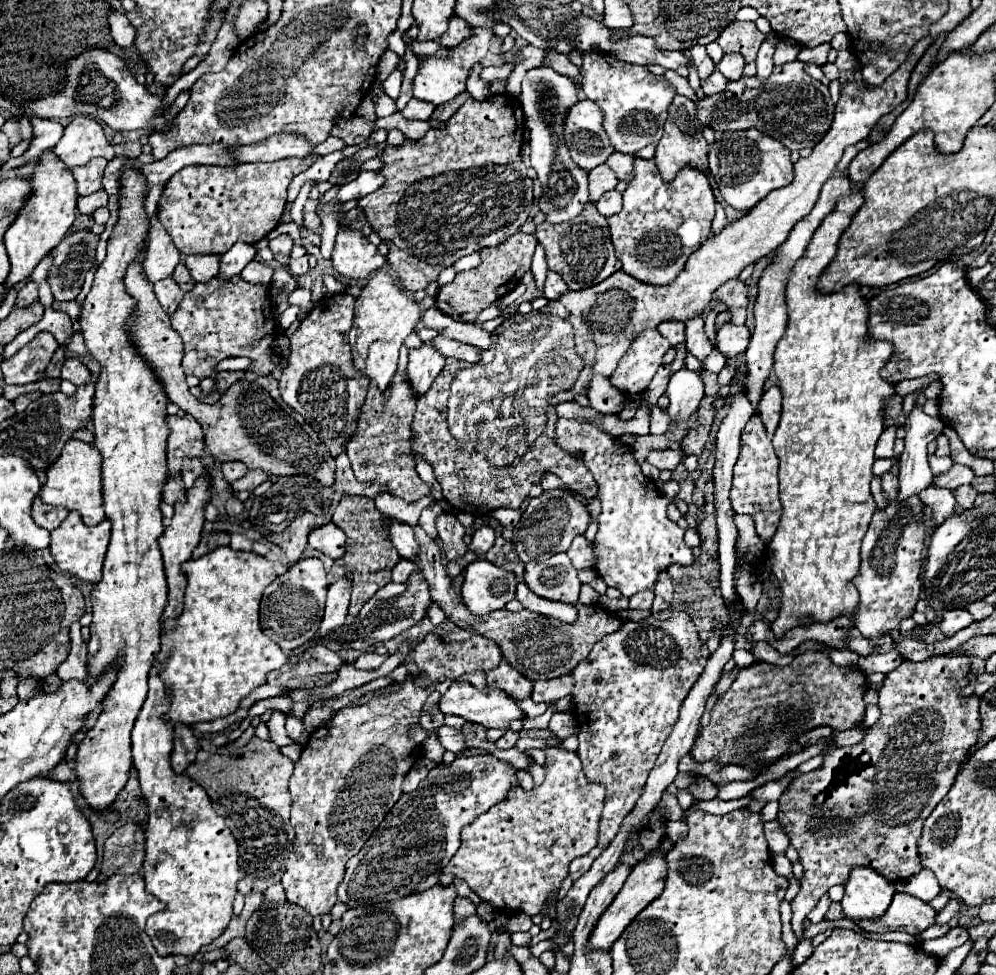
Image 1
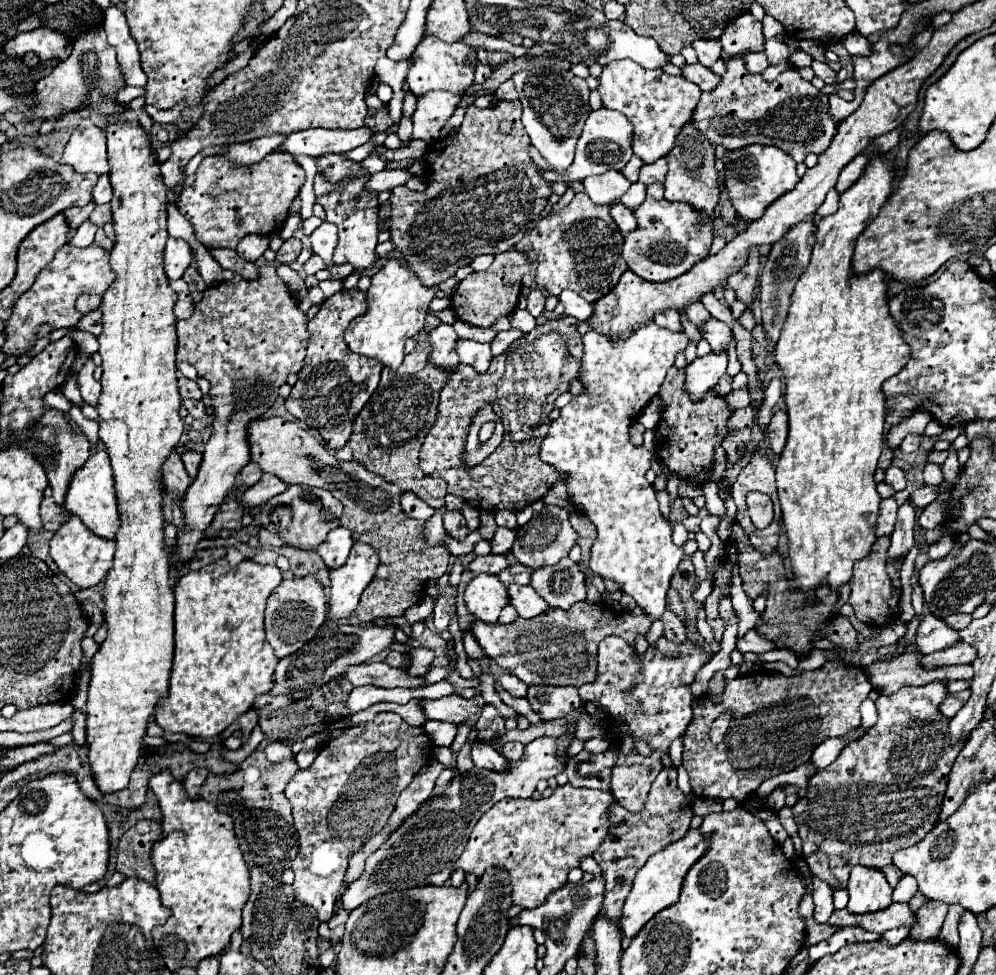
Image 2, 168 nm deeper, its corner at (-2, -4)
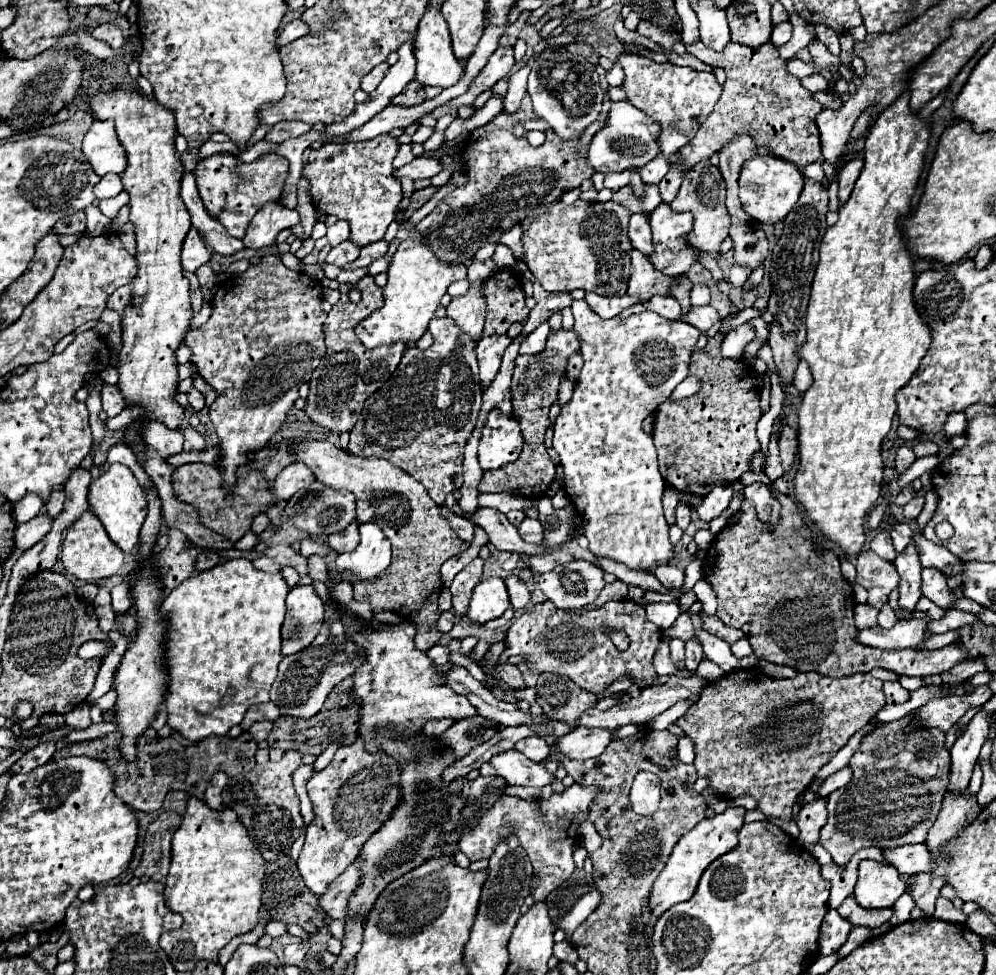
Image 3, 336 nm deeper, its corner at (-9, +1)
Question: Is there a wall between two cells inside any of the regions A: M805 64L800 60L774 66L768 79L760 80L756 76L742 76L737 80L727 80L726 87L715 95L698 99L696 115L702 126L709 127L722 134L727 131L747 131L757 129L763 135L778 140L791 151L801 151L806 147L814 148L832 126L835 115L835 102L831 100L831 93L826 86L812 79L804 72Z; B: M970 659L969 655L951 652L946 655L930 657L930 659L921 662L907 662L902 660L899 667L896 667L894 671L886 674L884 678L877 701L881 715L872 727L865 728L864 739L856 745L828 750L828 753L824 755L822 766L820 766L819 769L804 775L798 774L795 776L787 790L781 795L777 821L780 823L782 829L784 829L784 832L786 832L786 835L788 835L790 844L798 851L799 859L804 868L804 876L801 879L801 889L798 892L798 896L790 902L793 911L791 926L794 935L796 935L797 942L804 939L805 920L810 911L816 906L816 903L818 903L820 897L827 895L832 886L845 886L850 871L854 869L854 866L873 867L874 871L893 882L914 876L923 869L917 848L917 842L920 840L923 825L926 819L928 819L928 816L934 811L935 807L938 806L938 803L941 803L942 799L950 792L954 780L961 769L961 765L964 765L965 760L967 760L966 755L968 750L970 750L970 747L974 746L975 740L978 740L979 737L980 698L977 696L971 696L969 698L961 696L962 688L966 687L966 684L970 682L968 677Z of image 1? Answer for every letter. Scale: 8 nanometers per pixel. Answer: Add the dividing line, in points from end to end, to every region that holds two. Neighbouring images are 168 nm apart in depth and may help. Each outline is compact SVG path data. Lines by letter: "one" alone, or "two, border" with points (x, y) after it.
A: one
B: one

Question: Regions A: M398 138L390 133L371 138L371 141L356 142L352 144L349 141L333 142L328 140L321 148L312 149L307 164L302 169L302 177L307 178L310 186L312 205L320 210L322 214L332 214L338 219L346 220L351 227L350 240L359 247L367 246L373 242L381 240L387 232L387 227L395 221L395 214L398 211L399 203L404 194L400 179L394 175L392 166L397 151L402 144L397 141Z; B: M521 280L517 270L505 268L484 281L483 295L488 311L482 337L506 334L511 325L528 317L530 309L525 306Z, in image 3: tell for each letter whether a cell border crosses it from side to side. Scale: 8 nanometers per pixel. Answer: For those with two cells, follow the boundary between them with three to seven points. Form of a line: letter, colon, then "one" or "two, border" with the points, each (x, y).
A: one
B: one

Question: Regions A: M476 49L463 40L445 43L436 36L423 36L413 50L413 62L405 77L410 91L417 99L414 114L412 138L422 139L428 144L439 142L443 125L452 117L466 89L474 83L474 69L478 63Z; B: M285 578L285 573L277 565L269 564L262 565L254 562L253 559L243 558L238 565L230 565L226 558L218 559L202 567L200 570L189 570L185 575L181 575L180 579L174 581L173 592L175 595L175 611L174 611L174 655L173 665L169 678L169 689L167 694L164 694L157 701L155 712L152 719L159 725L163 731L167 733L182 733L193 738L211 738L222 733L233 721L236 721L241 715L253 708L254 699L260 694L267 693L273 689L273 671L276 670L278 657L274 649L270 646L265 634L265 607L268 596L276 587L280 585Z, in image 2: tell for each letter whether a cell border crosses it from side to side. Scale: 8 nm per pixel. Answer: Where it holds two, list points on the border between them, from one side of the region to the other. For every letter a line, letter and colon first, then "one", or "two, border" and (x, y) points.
A: two, border (463, 93), (454, 93), (450, 90), (429, 90), (418, 97)
B: one

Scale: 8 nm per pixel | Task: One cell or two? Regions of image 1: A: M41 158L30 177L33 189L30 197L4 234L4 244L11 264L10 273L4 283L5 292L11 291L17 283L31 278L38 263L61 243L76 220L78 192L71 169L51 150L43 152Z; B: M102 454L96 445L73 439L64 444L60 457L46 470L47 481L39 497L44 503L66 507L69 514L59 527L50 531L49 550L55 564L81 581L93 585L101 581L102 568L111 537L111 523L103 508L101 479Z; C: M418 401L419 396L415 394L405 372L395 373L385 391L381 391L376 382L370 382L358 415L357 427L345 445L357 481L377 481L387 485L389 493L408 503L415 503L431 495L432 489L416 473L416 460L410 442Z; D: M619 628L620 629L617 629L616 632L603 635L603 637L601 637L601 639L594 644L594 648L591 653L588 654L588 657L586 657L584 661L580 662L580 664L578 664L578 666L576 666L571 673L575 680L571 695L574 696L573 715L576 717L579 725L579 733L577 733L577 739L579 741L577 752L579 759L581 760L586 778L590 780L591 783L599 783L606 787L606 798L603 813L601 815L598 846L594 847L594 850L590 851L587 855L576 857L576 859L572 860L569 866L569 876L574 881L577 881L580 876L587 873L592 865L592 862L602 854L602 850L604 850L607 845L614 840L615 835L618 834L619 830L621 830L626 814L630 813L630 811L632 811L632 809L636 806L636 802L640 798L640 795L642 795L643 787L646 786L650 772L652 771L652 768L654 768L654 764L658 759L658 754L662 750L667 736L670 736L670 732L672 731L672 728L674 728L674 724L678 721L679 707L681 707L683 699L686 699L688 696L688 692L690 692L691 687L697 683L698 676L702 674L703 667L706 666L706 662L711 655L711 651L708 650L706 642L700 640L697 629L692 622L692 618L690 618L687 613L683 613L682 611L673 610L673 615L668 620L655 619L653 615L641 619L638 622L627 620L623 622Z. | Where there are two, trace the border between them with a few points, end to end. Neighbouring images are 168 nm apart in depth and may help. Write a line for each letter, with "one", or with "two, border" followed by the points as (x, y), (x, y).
A: one
B: two, border (69, 510), (74, 510), (87, 525), (95, 525), (104, 518), (106, 519)
C: one
D: one

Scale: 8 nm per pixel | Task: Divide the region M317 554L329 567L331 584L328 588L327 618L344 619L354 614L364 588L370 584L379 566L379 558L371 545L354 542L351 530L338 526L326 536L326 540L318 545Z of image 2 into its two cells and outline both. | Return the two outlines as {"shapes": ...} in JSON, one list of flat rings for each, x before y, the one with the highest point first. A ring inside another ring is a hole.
{"shapes":[[[338,526,328,533,326,540,320,543,315,551,329,570,332,570,346,564,354,543,351,530]],[[355,542,346,564,329,570,331,584,328,588,327,618,344,619,354,614,364,588,372,582,378,566,379,558,374,548,363,542]]]}

